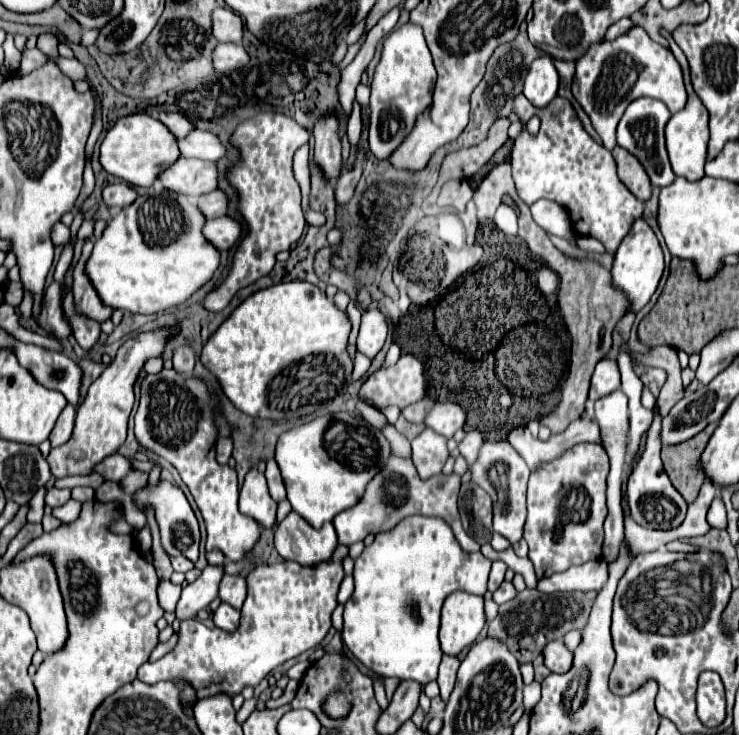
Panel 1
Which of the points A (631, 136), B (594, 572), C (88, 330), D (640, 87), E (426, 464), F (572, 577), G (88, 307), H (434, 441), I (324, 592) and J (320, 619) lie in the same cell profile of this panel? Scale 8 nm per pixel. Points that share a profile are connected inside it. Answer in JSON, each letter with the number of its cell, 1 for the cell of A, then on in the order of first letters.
{"A":1,"B":2,"C":3,"D":4,"E":5,"F":2,"G":6,"H":5,"I":7,"J":7}

